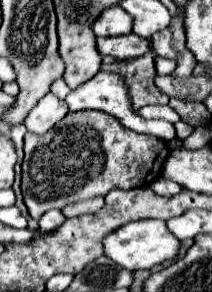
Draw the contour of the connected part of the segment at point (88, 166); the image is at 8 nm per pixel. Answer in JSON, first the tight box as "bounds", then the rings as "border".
{"bounds":[22,111,170,219],"border":[[[74,111],[44,135],[28,131],[24,153],[22,195],[28,213],[34,219],[40,219],[50,209],[62,209],[70,203],[98,195],[104,197],[112,189],[150,185],[162,175],[170,151],[162,139],[120,127],[120,123],[104,111]]]}

